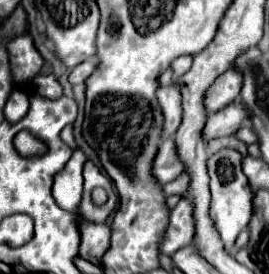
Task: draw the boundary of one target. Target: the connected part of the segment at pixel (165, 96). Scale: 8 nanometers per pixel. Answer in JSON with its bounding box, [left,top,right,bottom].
[157,79,183,137]

